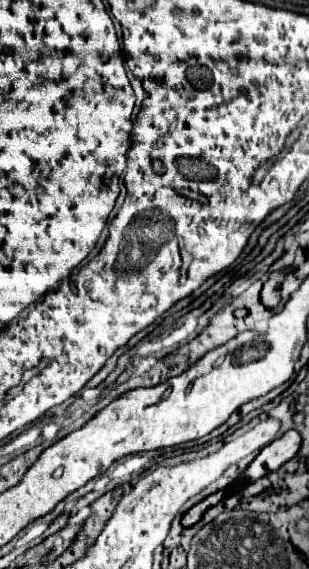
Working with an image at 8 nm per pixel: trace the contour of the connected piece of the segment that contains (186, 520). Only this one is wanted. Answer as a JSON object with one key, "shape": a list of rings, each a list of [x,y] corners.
{"shape":[[[215,492],[215,494],[211,494],[211,496],[207,496],[205,500],[201,500],[199,504],[195,504],[193,508],[189,508],[185,514],[183,514],[183,518],[181,518],[181,524],[187,528],[187,526],[193,526],[201,516],[203,516],[203,512],[207,510],[207,508],[211,508],[211,506],[215,506],[219,502],[219,492]]]}

